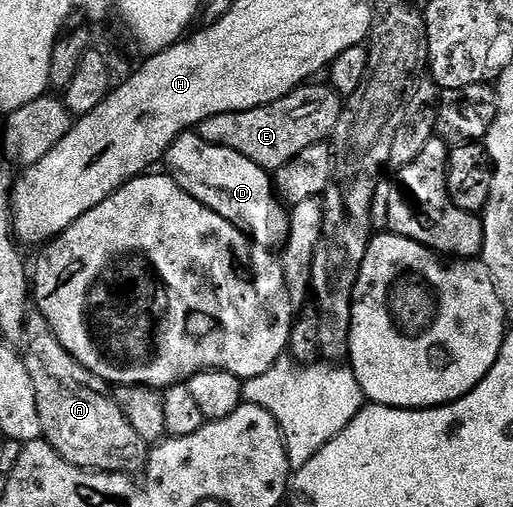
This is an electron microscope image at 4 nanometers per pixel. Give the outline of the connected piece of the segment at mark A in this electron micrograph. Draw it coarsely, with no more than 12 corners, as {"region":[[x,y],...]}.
{"region":[[28,313],[43,438],[69,464],[138,475],[148,443],[108,383]]}

